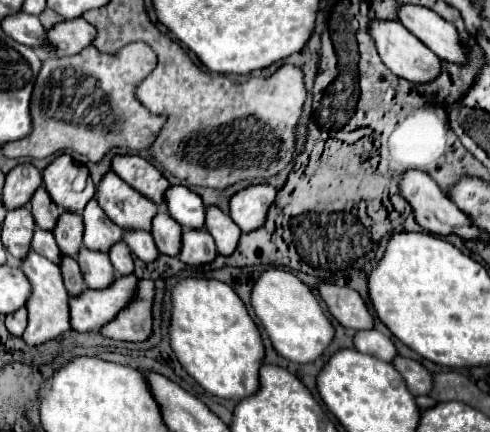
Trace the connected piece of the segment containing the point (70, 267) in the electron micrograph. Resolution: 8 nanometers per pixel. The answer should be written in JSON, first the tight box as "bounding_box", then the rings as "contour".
{"bounding_box":[59,254,85,294],"contour":[[[61,254],[61,260],[59,260],[59,268],[61,268],[61,274],[63,274],[63,282],[65,282],[65,288],[69,294],[79,294],[85,284],[83,284],[83,278],[81,278],[81,272],[79,272],[79,266],[77,262],[67,256],[67,254]]]}

